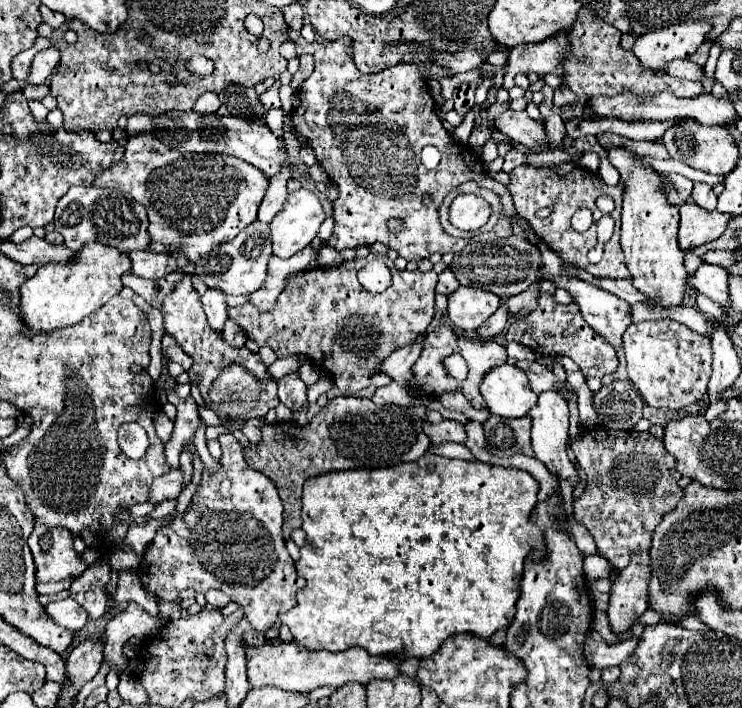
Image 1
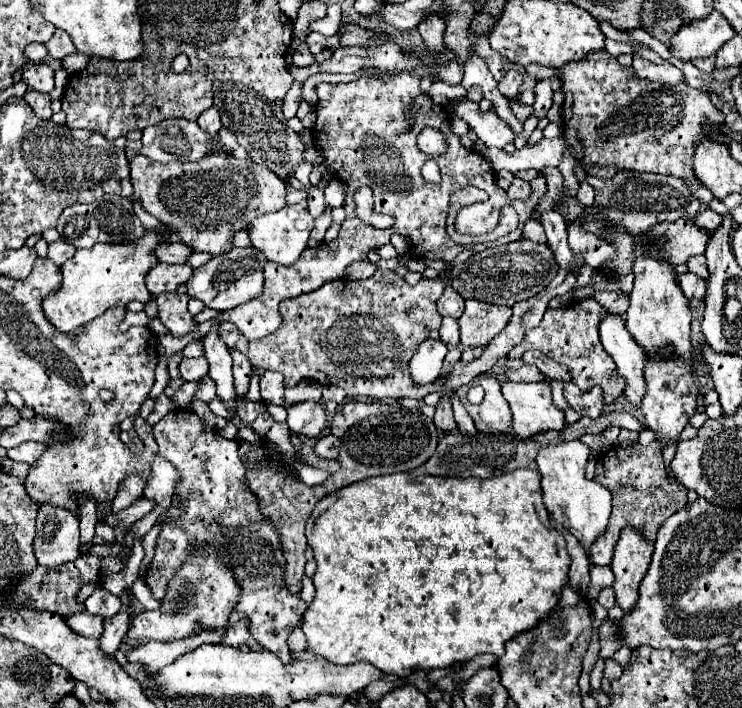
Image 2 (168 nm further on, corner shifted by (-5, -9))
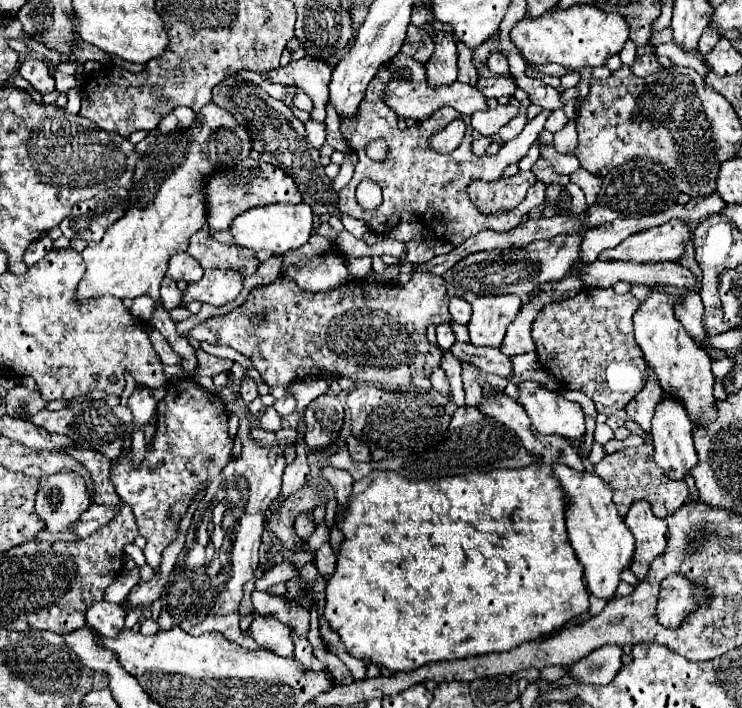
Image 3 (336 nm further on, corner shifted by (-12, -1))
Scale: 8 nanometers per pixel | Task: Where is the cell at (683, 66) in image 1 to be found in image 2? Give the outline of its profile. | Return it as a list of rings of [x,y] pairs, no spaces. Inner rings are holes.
[[[635,44],[635,48],[637,52],[633,54],[633,70],[637,72],[639,78],[657,80],[671,86],[685,82],[683,72],[673,64],[669,64],[667,60],[663,60],[659,54],[655,54],[651,48],[641,44]]]

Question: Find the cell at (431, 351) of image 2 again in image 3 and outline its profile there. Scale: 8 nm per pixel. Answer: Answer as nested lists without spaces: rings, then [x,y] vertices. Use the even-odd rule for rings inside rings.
[[[440,324],[440,326],[436,328],[436,340],[438,340],[438,346],[440,346],[440,348],[450,348],[450,346],[456,342],[450,324]]]

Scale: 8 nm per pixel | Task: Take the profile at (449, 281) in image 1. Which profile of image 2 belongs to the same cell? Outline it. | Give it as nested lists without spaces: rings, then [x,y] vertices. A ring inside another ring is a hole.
[[[447,286],[443,296],[437,302],[437,310],[441,312],[441,316],[451,316],[457,320],[463,312],[463,304],[465,304],[465,300],[451,286]]]

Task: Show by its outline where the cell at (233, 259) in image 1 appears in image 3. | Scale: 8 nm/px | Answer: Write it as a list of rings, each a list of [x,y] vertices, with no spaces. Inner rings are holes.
[[[210,268],[204,272],[200,282],[188,284],[184,292],[184,302],[200,300],[214,306],[224,306],[234,302],[244,290],[244,274],[234,268]]]

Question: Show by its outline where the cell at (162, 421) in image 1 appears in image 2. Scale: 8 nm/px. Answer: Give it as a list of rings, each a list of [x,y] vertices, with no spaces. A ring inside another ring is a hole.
[[[175,408],[153,426],[159,454],[179,470],[179,482],[173,492],[173,502],[163,516],[163,524],[155,558],[147,570],[145,584],[157,600],[165,596],[169,578],[189,556],[193,540],[209,540],[215,544],[221,560],[233,570],[241,584],[241,598],[235,610],[247,614],[249,628],[259,644],[277,654],[283,662],[295,662],[287,646],[287,638],[299,624],[305,602],[289,594],[283,582],[285,558],[281,552],[275,526],[259,512],[257,496],[245,484],[245,466],[239,458],[239,444],[225,440],[219,432],[197,432],[197,414],[193,410]]]

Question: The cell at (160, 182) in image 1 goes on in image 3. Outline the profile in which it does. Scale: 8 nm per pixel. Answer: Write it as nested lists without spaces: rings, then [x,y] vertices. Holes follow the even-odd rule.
[[[244,160],[236,166],[216,170],[204,182],[204,202],[206,202],[206,230],[210,232],[230,232],[232,220],[242,212],[254,206],[266,206],[276,202],[302,202],[300,192],[294,180],[272,164],[264,164],[262,160]]]

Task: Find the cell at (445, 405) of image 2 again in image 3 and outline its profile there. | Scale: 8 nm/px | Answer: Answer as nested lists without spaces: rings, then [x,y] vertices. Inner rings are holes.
[[[438,368],[436,372],[432,372],[430,382],[432,382],[434,390],[438,390],[442,396],[450,396],[450,384],[448,384],[448,378],[446,378],[446,374],[444,374],[442,368]]]

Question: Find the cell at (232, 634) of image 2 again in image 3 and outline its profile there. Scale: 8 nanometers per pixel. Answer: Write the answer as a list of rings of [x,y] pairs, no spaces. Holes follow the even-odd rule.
[[[254,614],[250,624],[250,636],[258,646],[270,648],[280,656],[292,656],[292,640],[288,636],[288,626],[284,626],[276,616]]]

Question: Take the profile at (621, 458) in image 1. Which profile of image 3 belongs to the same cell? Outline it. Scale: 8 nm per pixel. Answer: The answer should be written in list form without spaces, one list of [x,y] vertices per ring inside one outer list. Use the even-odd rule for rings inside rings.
[[[644,444],[640,448],[624,448],[614,454],[604,456],[604,460],[600,460],[594,466],[594,472],[604,476],[612,484],[614,504],[618,508],[620,518],[626,516],[632,502],[636,502],[636,500],[646,500],[652,506],[654,516],[658,516],[658,518],[670,516],[676,508],[680,508],[688,500],[688,484],[684,480],[670,480],[660,470],[660,466],[654,462],[652,454],[654,454],[652,444]]]

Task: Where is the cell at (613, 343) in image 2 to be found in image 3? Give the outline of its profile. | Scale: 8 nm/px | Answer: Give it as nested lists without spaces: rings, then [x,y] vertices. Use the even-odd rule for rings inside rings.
[[[648,366],[646,368],[648,372],[648,382],[646,386],[630,400],[630,404],[626,406],[626,414],[638,422],[642,426],[644,432],[650,432],[650,420],[654,416],[654,408],[656,404],[660,402],[660,396],[662,396],[662,388],[660,388],[660,382],[654,374],[654,370]]]

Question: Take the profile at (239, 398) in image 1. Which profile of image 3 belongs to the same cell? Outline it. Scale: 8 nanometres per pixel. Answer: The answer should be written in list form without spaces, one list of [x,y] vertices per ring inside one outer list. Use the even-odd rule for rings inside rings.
[[[164,278],[162,280],[160,300],[162,300],[166,310],[174,310],[174,308],[182,306],[182,292],[178,290],[178,286],[176,286],[176,282],[172,278]]]

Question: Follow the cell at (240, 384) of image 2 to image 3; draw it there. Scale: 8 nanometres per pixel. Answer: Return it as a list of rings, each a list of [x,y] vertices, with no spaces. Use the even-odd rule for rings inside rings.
[[[244,376],[242,384],[240,384],[240,398],[242,398],[242,402],[248,406],[256,396],[258,396],[258,384],[250,376]]]

